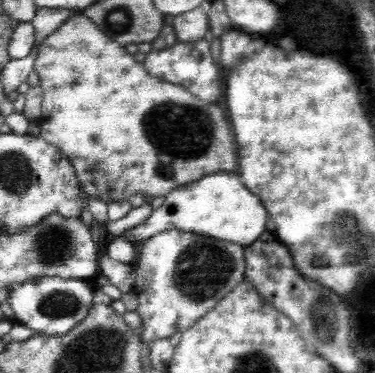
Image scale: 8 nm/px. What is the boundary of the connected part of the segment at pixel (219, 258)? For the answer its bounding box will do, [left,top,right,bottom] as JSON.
[133,226,245,345]

